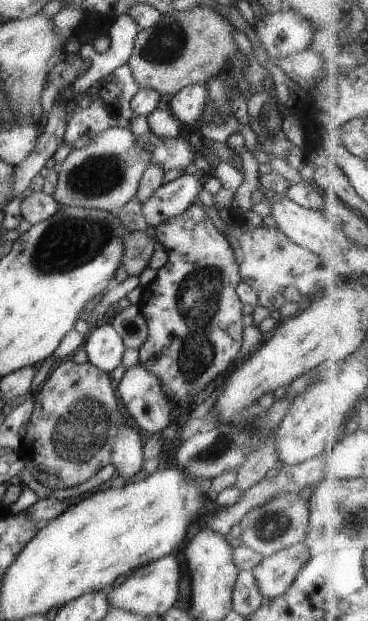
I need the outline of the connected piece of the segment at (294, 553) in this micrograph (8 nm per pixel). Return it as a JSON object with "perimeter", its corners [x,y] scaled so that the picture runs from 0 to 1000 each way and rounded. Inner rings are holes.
{"perimeter":[[[826,873],[766,882],[715,899],[682,921],[701,937],[715,963],[753,963],[777,955],[810,926],[810,918],[842,900],[840,881]]]}

